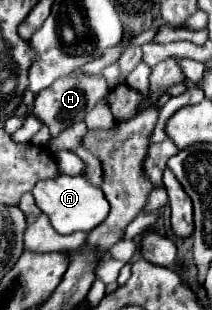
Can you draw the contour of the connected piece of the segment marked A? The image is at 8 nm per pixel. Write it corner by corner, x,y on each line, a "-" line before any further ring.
58,176
56,180
38,180
38,184
32,188
32,196
36,200
36,206
50,218
52,226
60,234
72,234
72,232
90,232
96,228
110,212
110,204
104,196
104,192
92,184
88,184
82,176

